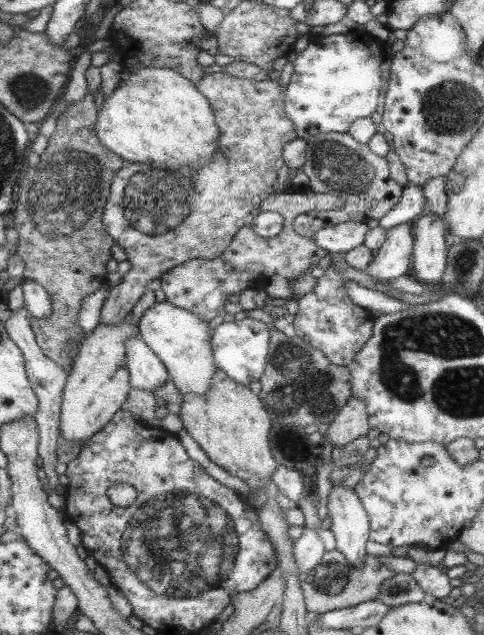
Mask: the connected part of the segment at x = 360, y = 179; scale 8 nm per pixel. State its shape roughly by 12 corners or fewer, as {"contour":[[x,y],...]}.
{"contour":[[347,133],[307,139],[300,172],[330,210],[295,217],[303,238],[398,203],[386,159]]}

